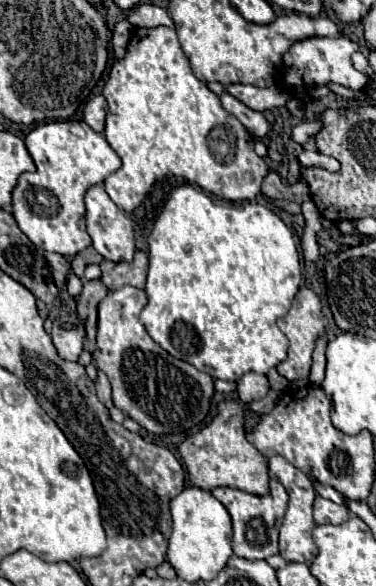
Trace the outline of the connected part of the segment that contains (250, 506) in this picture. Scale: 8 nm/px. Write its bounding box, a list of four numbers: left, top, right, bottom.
[212,477,288,559]

